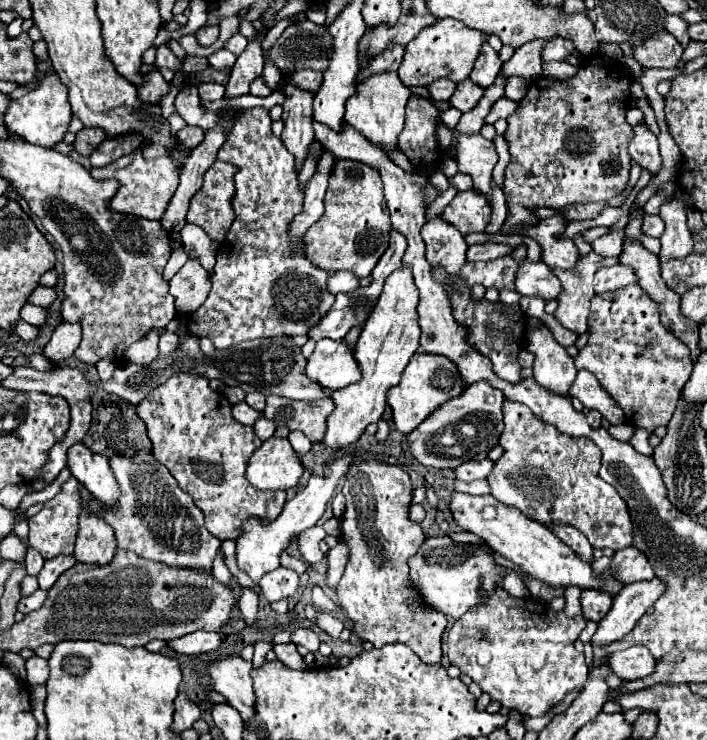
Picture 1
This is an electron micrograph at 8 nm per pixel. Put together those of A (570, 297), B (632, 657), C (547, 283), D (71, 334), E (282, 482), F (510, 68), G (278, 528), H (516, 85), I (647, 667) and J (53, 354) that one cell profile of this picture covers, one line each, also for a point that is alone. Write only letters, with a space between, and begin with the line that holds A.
A
B I
C
D J
E
F
G
H

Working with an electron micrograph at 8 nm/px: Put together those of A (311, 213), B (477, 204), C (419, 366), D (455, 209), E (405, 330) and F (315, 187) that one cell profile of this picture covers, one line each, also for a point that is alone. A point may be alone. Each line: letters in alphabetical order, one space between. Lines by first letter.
A F
B D
C
E

